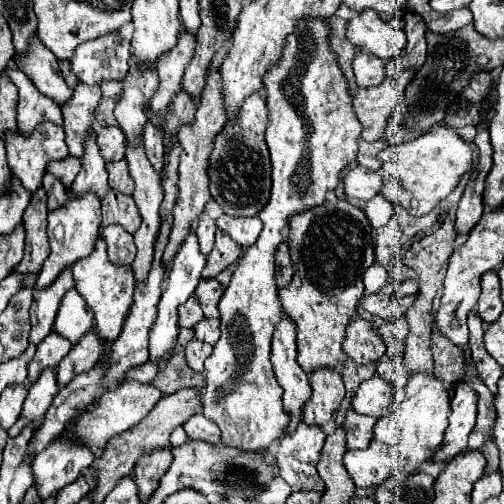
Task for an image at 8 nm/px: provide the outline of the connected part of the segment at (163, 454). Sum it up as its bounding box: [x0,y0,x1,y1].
[134,448,172,502]

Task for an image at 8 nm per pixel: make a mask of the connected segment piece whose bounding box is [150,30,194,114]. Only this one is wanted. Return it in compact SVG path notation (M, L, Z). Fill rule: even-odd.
M182 30L180 42L176 44L176 48L172 48L172 52L164 52L164 56L156 60L160 86L156 90L156 96L152 96L152 102L150 102L154 112L164 114L170 106L170 100L182 90L180 88L182 74L184 74L186 64L192 60L192 56L194 56L194 36Z

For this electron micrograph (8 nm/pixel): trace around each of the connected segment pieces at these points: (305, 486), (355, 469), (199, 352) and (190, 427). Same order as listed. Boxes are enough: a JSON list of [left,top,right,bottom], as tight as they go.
[[274,422,326,492],[344,442,390,488],[186,340,212,372],[182,414,220,446]]

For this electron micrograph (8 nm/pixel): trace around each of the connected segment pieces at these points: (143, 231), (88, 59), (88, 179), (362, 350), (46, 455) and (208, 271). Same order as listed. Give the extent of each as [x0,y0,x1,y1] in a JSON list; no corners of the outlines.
[[126,140,162,280],[72,32,130,84],[70,130,108,198],[344,316,384,364],[32,434,96,496],[202,232,240,278]]

